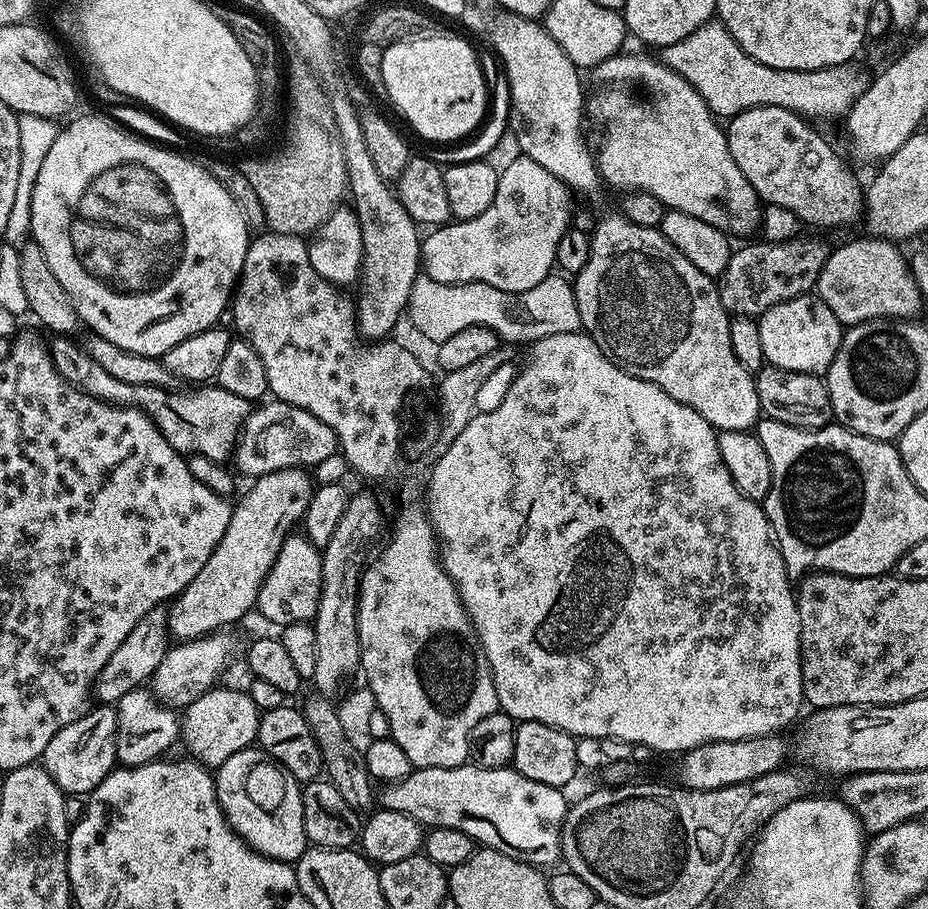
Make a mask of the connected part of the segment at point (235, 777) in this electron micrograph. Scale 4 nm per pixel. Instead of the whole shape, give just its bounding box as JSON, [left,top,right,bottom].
[215,747,308,862]

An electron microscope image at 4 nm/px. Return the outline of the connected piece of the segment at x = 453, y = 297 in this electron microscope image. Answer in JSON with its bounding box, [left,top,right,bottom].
[410,274,581,345]

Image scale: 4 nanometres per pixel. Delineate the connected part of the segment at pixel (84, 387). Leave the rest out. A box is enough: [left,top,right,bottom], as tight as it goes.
[50,338,246,461]

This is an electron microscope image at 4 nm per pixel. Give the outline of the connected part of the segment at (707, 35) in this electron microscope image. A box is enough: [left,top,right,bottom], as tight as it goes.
[662,22,858,121]

